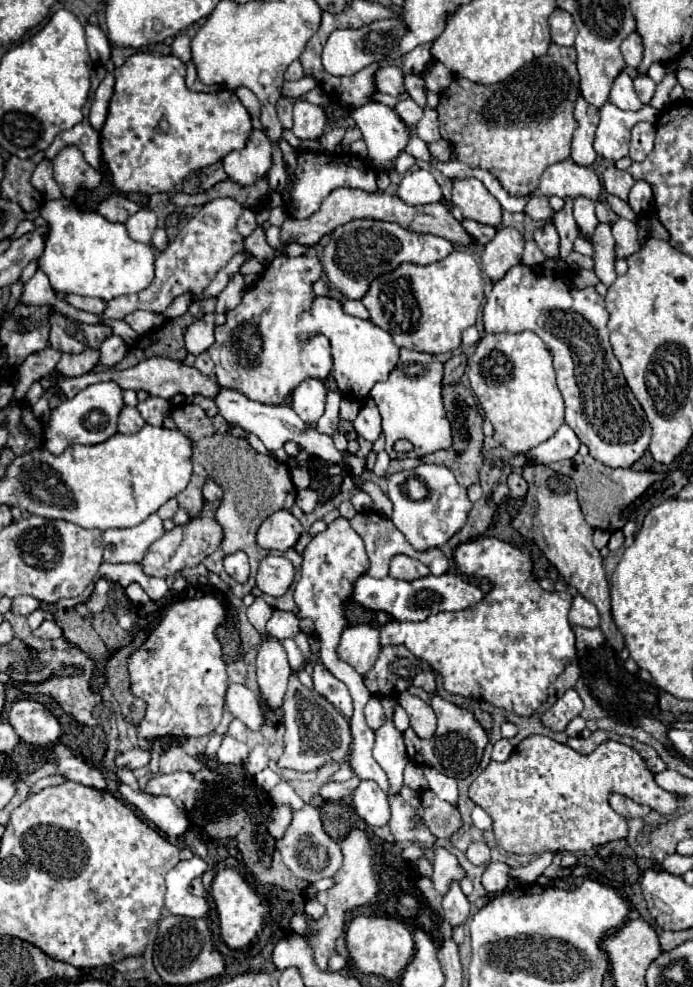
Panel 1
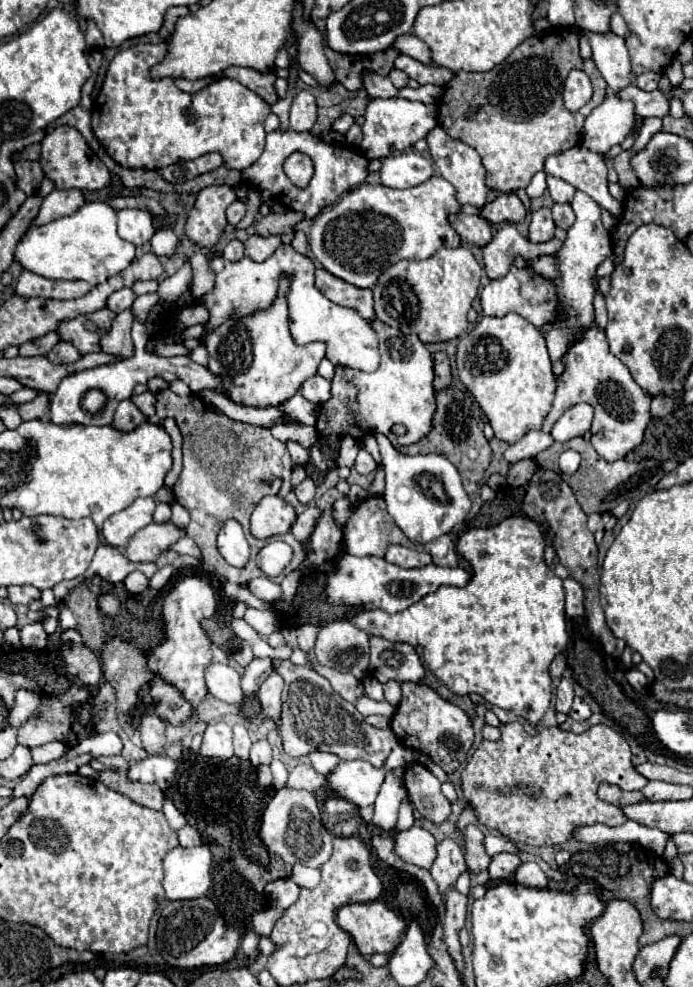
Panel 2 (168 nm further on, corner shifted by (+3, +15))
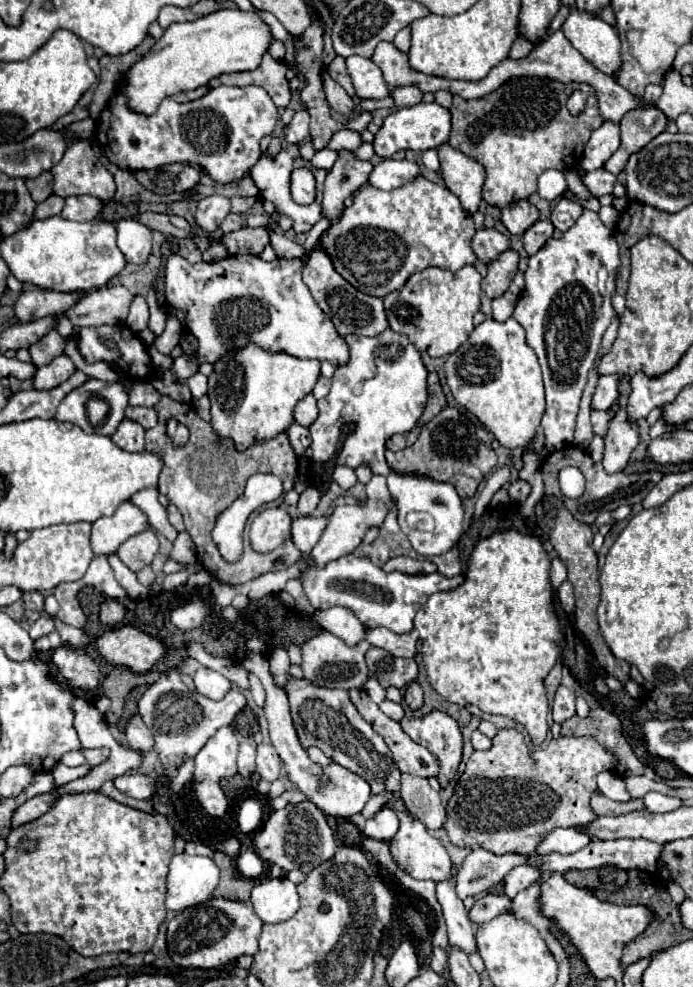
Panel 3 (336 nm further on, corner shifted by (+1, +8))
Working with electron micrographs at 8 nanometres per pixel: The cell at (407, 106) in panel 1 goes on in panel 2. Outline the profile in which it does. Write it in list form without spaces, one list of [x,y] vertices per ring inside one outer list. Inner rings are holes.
[[[368,73],[368,77],[364,77],[364,89],[370,97],[382,97],[382,99],[396,97],[398,93],[392,81],[388,77],[380,77],[378,73]]]

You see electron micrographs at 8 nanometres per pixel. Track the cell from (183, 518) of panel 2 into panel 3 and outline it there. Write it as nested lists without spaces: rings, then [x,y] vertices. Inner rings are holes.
[[[184,530],[178,534],[178,538],[174,540],[174,548],[172,548],[172,554],[170,558],[174,558],[176,562],[182,562],[182,564],[190,564],[190,562],[196,562],[196,550],[194,550],[194,542],[190,538],[190,534]]]

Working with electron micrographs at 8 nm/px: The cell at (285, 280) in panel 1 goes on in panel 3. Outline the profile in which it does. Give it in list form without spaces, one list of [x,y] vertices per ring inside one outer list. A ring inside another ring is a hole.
[[[256,344],[232,350],[214,364],[214,374],[208,376],[208,398],[212,402],[212,428],[218,436],[232,438],[238,450],[248,448],[256,440],[274,438],[278,432],[286,432],[294,422],[292,410],[298,400],[312,392],[320,376],[320,360],[300,360],[286,352],[268,352]]]

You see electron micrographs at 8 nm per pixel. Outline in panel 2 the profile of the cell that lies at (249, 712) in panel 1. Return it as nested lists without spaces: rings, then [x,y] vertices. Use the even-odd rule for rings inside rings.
[[[208,665],[206,675],[208,679],[208,693],[212,693],[216,699],[224,703],[242,703],[242,691],[240,691],[240,673],[230,665]]]

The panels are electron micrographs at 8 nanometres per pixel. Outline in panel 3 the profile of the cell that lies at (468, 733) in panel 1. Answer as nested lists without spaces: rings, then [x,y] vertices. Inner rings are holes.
[[[430,712],[422,718],[404,716],[400,720],[402,730],[420,746],[430,750],[440,764],[440,786],[446,788],[456,776],[458,764],[462,762],[464,738],[458,722],[444,712]]]

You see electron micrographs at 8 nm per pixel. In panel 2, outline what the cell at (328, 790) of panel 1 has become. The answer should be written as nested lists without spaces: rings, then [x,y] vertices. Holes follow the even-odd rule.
[[[298,765],[290,771],[290,779],[288,779],[288,787],[290,789],[306,789],[306,791],[318,791],[320,787],[324,787],[326,779],[316,773],[310,765]]]

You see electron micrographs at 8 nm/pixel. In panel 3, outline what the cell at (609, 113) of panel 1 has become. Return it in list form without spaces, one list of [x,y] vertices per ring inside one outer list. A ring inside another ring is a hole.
[[[604,120],[600,128],[596,128],[584,148],[582,168],[596,170],[602,168],[604,162],[618,150],[620,146],[620,126],[612,120]]]

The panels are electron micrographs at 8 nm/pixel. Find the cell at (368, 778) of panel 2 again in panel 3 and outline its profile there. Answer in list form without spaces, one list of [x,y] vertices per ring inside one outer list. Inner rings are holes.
[[[248,654],[246,660],[242,662],[242,666],[250,672],[254,672],[264,690],[266,690],[266,704],[264,704],[264,716],[268,720],[268,726],[270,726],[270,738],[272,738],[272,746],[276,748],[278,756],[282,758],[282,762],[286,764],[288,772],[290,772],[290,780],[296,784],[298,790],[302,790],[308,800],[312,800],[324,814],[328,816],[338,816],[338,818],[350,818],[358,812],[362,812],[362,808],[366,806],[366,802],[370,800],[372,796],[372,790],[370,790],[370,784],[360,778],[358,774],[342,768],[340,764],[332,762],[328,768],[320,768],[316,766],[310,758],[308,758],[308,752],[300,746],[298,742],[298,736],[296,736],[296,730],[294,730],[294,724],[292,724],[292,718],[290,718],[290,708],[288,708],[288,698],[286,698],[286,692],[282,688],[278,688],[270,676],[270,670],[268,670],[268,660],[260,654]]]

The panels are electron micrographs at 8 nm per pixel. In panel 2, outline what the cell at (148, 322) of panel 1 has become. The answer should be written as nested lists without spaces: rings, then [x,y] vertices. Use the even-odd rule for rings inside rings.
[[[124,287],[124,289],[118,289],[116,293],[112,293],[106,301],[106,307],[114,313],[120,313],[124,309],[130,309],[132,303],[136,299],[136,293],[130,289],[130,287]]]

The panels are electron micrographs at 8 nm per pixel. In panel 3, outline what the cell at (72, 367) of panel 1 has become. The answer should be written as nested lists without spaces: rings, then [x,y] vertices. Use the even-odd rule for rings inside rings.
[[[60,354],[60,356],[56,356],[50,364],[46,364],[46,366],[42,366],[42,368],[36,370],[34,388],[36,388],[36,390],[56,388],[56,386],[60,386],[62,382],[66,382],[74,372],[76,372],[74,362],[72,362],[66,354]]]

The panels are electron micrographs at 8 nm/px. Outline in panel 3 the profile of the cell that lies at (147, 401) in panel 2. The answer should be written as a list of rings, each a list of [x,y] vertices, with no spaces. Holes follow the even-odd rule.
[[[130,406],[126,410],[126,418],[142,424],[146,430],[148,428],[154,428],[156,424],[156,412],[152,408],[142,408],[142,406]]]

